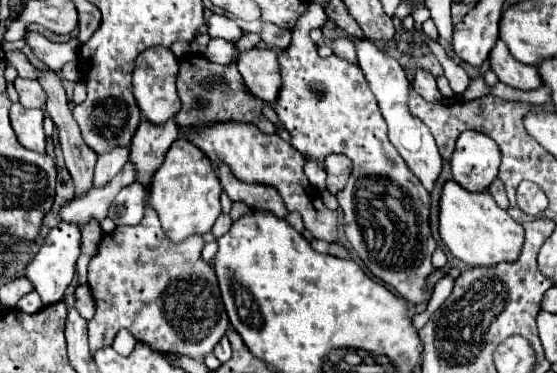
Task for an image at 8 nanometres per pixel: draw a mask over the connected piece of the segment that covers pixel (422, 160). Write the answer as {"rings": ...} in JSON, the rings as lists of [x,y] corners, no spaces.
{"rings":[[[366,39],[356,41],[356,53],[358,53],[358,65],[364,71],[364,77],[370,83],[372,93],[378,99],[382,117],[388,123],[388,135],[390,135],[392,145],[404,157],[404,161],[412,169],[412,173],[422,181],[426,191],[432,191],[434,181],[438,179],[440,169],[442,169],[442,157],[438,153],[438,147],[436,147],[436,141],[434,141],[430,129],[426,125],[422,125],[422,121],[418,121],[418,117],[414,117],[410,113],[410,109],[406,109],[408,99],[410,99],[410,81],[406,81],[406,71],[400,67],[400,63],[394,57],[380,51],[374,43],[370,43]]]}

